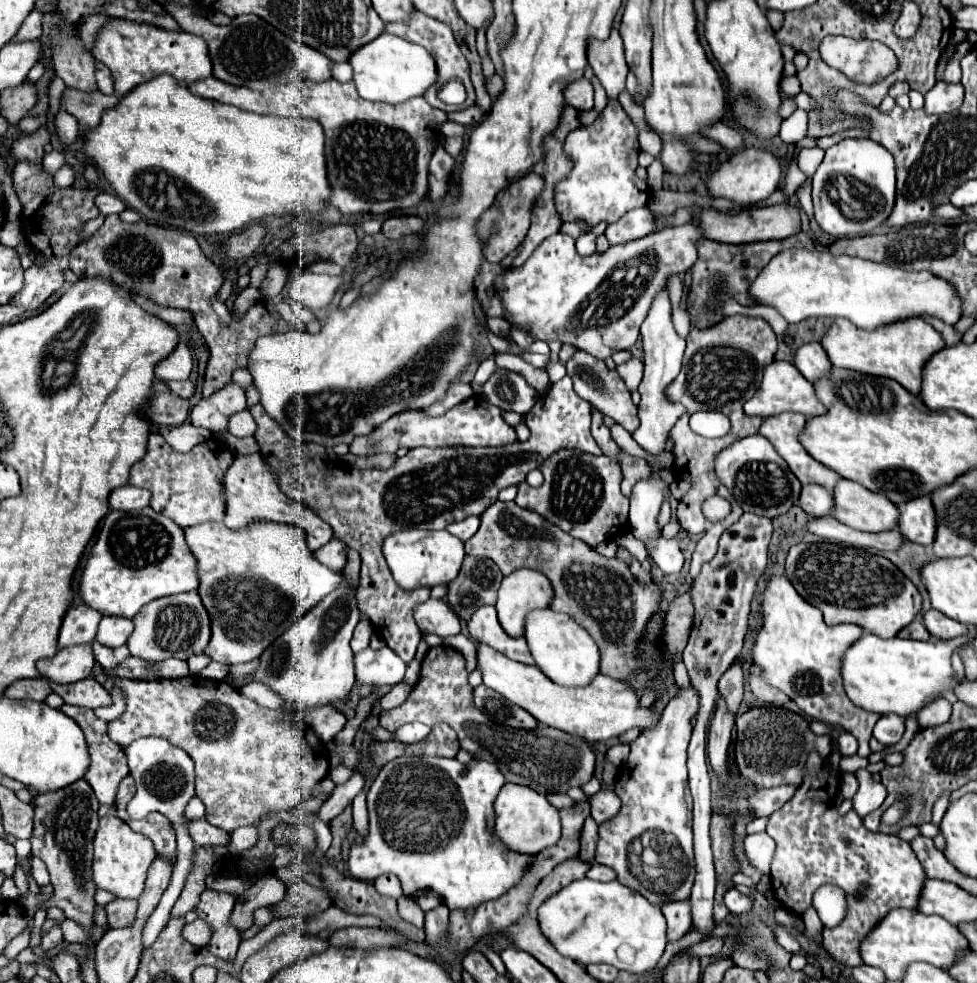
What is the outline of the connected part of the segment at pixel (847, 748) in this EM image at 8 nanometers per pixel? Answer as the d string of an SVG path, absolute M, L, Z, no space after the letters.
M842 732L838 738L838 746L840 746L842 756L852 756L858 750L858 740L850 732Z

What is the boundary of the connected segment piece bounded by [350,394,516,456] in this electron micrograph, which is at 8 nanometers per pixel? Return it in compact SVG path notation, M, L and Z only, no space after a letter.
M480 394L464 400L460 406L454 406L444 416L438 418L424 418L424 412L408 412L396 414L384 426L378 426L368 438L356 438L352 442L350 452L356 456L370 456L380 452L396 452L398 448L446 448L446 446L506 446L508 442L516 440L516 432L508 426L500 414L498 406L488 404Z

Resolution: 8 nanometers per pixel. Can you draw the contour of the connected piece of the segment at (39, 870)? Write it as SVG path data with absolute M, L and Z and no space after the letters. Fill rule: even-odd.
M32 858L32 876L34 876L34 880L36 880L36 884L38 884L38 886L44 886L44 884L48 884L48 882L50 882L48 870L46 870L44 862L42 862L42 860L38 860L38 858Z

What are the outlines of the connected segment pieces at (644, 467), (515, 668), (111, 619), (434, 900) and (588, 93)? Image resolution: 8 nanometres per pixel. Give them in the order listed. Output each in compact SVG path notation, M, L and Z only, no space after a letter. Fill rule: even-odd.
M620 452L620 462L622 462L622 470L624 470L624 480L622 480L622 494L630 496L632 494L632 486L640 480L640 478L648 478L650 476L650 466L646 464L646 460L642 458L634 458L626 452Z
M482 642L476 644L476 668L480 670L488 688L500 692L506 700L530 712L538 722L586 738L588 742L606 742L634 726L640 730L652 728L660 718L660 714L652 712L650 708L640 708L632 686L604 674L596 674L586 686L560 686L544 676L538 666L508 660L504 654Z
M108 616L108 618L102 618L100 620L98 632L96 632L96 640L102 646L118 648L118 646L126 644L126 640L132 634L132 630L134 630L132 620L120 618L120 616Z
M416 890L410 898L414 898L414 902L416 902L424 912L428 912L428 910L432 910L432 908L436 908L436 906L442 904L442 896L436 894L436 892L432 892L432 890Z
M586 78L568 84L568 90L564 90L564 98L568 98L568 104L578 110L594 108L594 88Z

